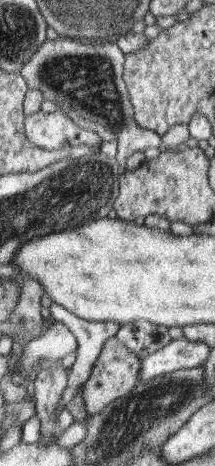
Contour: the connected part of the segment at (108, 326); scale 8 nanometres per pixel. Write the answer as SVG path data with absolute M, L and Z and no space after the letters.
M53 303L49 309L51 319L64 323L78 341L76 360L71 370L68 371L68 388L65 389L63 398L59 402L59 408L57 408L57 415L59 415L71 403L71 399L75 399L77 393L85 389L86 382L90 378L94 363L102 352L104 343L116 335L122 324L114 321L87 321Z

